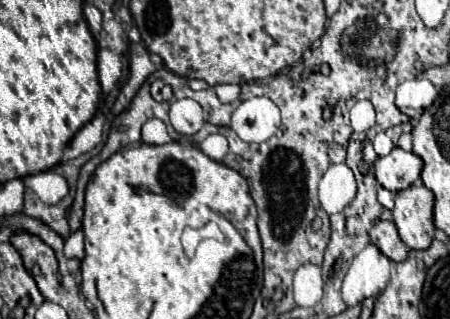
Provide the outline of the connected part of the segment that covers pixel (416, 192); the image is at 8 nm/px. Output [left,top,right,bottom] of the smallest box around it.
[393,185,433,249]

